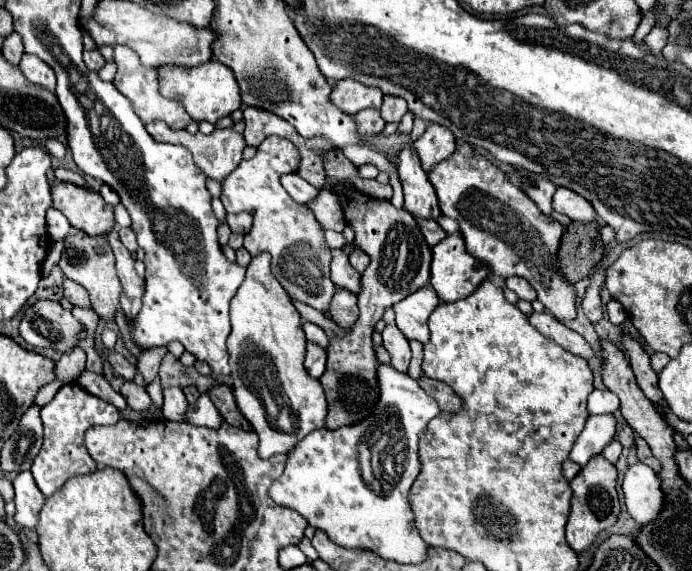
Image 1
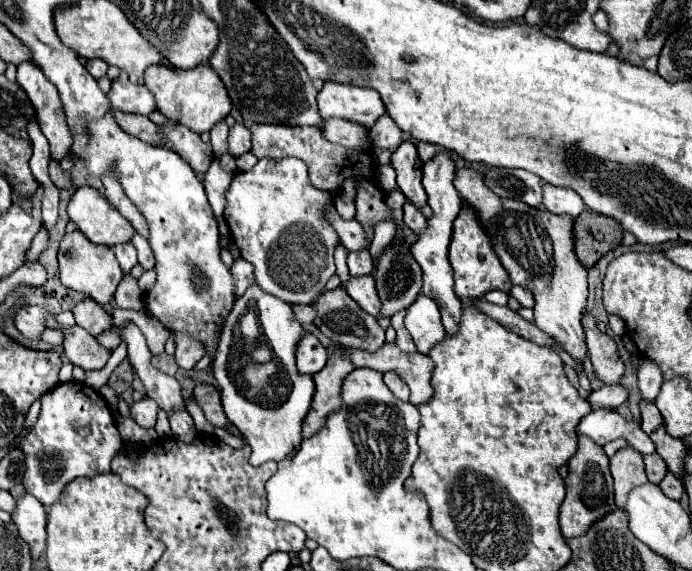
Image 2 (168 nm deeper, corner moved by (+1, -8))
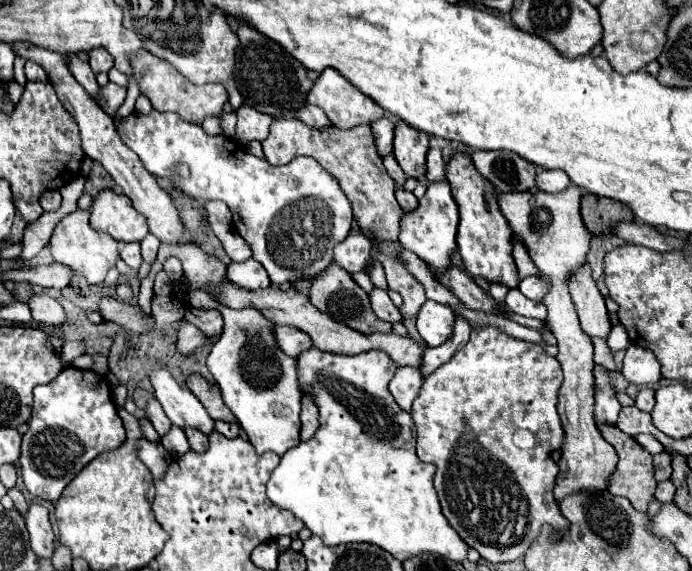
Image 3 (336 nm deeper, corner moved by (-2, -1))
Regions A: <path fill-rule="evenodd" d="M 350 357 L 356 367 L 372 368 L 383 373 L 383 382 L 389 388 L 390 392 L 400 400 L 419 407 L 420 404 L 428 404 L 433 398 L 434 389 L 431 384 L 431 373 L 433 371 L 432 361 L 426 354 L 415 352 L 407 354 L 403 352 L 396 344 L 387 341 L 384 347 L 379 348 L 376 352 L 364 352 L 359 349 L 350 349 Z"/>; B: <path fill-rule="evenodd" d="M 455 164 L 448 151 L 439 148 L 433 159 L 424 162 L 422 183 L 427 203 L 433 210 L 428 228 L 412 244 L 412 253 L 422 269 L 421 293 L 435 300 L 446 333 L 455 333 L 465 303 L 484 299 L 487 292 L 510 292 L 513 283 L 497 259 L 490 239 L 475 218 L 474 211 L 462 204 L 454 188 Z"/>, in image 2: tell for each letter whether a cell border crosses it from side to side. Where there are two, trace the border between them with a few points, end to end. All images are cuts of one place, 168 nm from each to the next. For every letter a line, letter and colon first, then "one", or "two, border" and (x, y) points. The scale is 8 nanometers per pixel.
A: two, border (383, 373), (387, 370), (394, 370), (399, 374), (409, 388), (408, 400)
B: two, border (463, 205), (452, 224), (447, 259), (452, 270), (453, 292), (464, 301)

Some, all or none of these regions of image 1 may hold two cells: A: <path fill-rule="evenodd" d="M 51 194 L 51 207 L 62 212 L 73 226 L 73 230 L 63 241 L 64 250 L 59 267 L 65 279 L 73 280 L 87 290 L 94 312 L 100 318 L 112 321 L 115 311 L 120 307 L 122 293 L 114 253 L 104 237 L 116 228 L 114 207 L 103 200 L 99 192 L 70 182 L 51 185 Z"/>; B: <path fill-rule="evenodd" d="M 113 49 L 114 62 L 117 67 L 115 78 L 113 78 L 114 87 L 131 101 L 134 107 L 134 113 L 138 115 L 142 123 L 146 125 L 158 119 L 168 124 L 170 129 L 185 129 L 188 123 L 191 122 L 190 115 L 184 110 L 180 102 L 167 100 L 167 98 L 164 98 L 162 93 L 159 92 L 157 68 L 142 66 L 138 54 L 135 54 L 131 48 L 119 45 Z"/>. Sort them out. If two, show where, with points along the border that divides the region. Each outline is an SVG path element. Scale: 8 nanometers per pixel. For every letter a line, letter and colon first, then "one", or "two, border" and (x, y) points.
A: two, border (73, 229), (81, 229), (90, 235), (103, 236)
B: one

